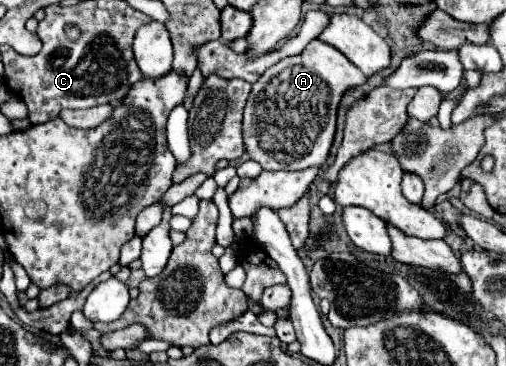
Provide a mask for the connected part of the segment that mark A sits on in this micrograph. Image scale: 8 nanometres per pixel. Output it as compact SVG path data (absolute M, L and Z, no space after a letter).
M314 39L310 45L294 55L294 57L284 57L262 77L252 85L250 97L244 107L244 121L242 121L242 131L244 131L244 145L246 153L250 159L258 161L262 169L286 169L286 171L302 171L308 167L320 167L330 151L334 131L336 131L336 109L340 103L340 95L356 85L362 85L366 77L338 51L330 49L330 45Z

